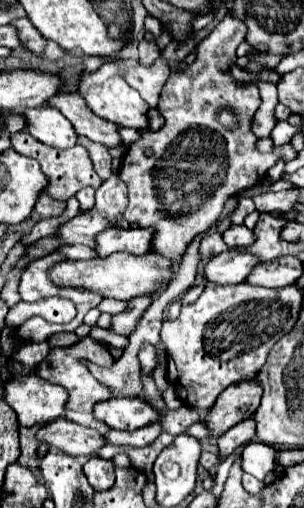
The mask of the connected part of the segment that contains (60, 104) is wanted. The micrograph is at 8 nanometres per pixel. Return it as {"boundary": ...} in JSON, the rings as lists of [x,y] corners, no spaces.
{"boundary":[[[60,92],[60,94],[52,96],[48,100],[48,104],[58,108],[74,124],[74,130],[78,134],[88,136],[92,142],[98,142],[98,144],[102,144],[106,148],[116,148],[116,146],[124,146],[126,148],[122,136],[118,134],[116,124],[98,118],[88,108],[88,104],[84,104],[82,96]]]}

